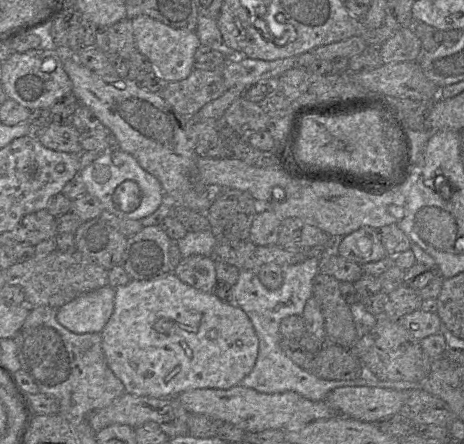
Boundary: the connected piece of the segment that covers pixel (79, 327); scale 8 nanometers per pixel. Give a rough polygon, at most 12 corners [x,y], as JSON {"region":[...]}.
{"region":[[106,285],[57,309],[76,334],[100,333],[114,311]]}

